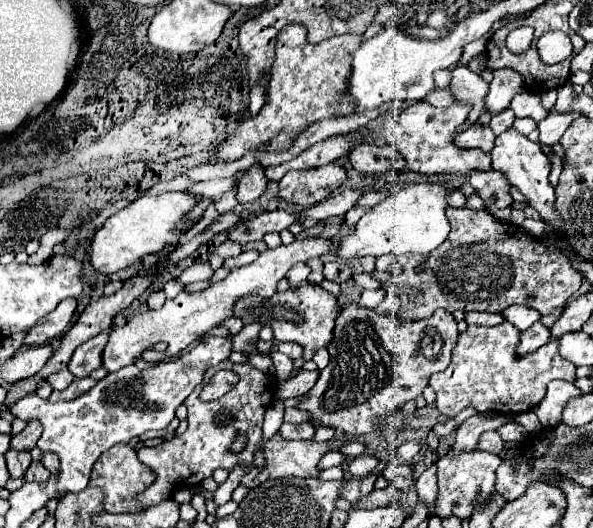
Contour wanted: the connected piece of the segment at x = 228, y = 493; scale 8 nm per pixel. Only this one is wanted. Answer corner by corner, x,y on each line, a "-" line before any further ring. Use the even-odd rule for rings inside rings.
236,468
236,470
232,470
232,472
230,472
230,476
228,476
228,480
226,480
224,484
220,484
220,486
218,486
218,490
214,490
214,492
212,492
212,500
214,500
214,504
216,504
216,506
226,504
226,502
232,498
232,492
234,492
234,488
238,486
238,482
240,482
240,478
242,478
242,474
244,474
244,468

